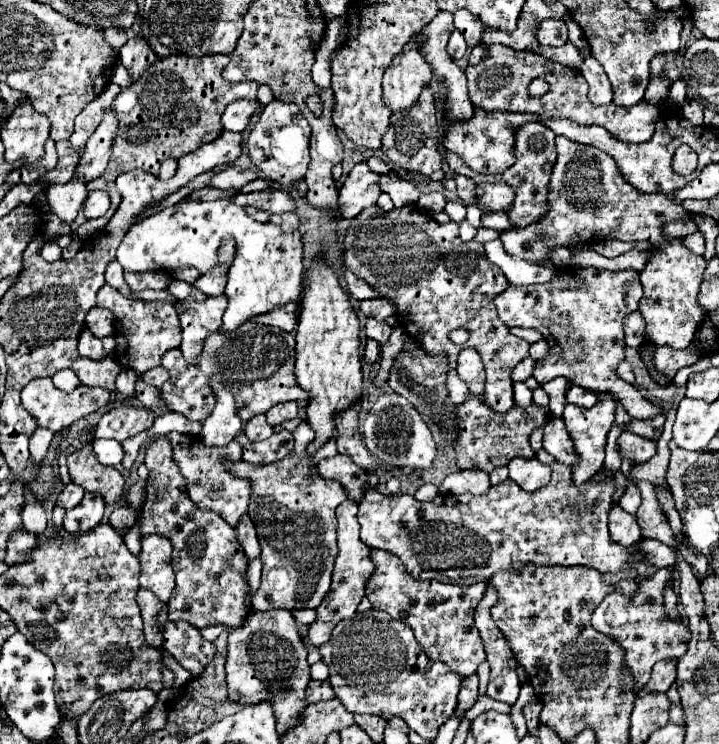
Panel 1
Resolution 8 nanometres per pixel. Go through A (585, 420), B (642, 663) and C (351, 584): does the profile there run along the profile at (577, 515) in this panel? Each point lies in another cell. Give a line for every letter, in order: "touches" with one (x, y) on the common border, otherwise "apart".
A: touches (571, 479)
B: touches (648, 577)
C: touches (359, 528)

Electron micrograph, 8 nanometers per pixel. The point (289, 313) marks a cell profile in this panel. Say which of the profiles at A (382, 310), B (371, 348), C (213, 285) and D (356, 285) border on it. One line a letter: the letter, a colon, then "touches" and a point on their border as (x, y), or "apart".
A: apart
B: apart
C: apart
D: apart

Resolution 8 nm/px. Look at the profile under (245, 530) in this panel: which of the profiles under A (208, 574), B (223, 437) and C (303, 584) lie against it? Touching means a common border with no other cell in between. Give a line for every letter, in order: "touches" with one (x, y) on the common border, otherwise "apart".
A: touches (240, 546)
B: apart
C: touches (256, 534)

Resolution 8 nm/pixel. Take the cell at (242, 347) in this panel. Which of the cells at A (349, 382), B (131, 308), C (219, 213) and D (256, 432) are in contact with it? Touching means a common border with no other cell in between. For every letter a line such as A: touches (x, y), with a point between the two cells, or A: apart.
A: touches (294, 366)
B: touches (166, 352)
C: touches (235, 327)
D: touches (254, 415)

